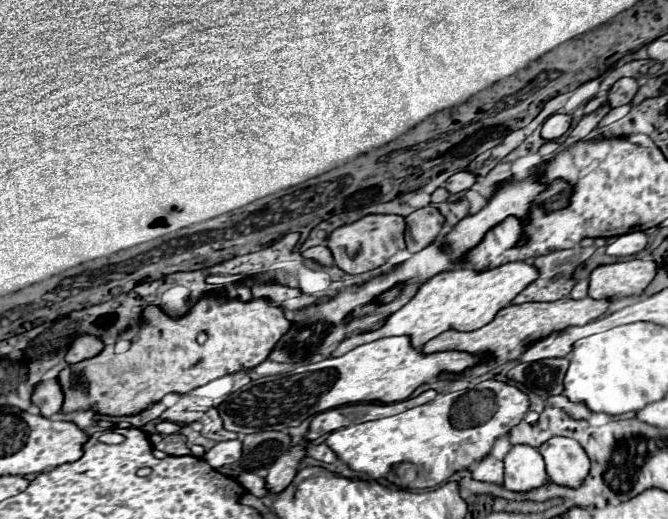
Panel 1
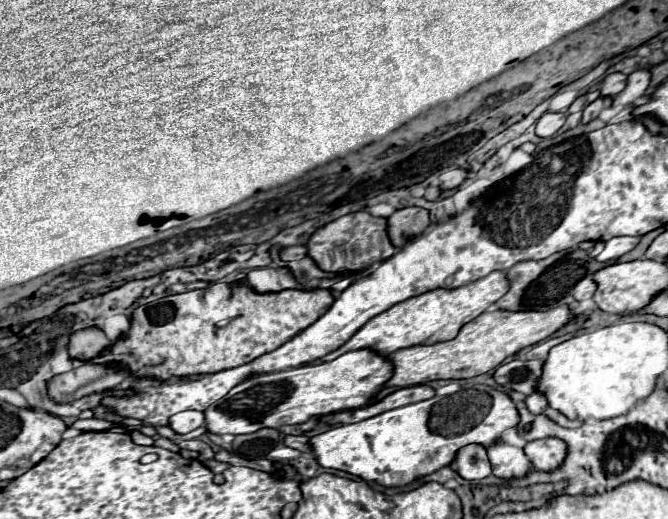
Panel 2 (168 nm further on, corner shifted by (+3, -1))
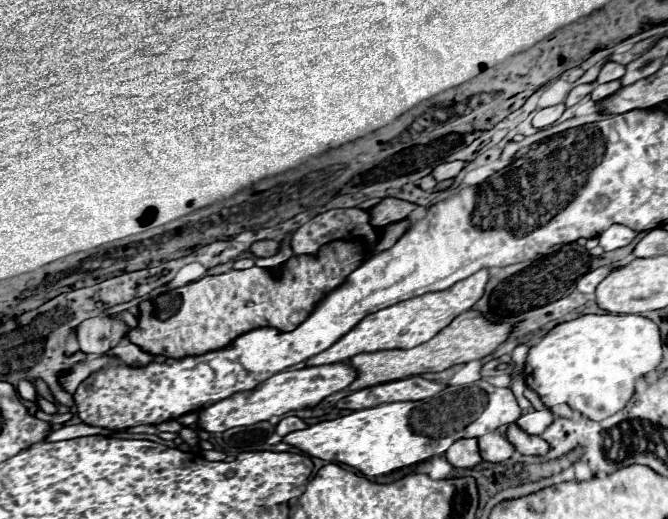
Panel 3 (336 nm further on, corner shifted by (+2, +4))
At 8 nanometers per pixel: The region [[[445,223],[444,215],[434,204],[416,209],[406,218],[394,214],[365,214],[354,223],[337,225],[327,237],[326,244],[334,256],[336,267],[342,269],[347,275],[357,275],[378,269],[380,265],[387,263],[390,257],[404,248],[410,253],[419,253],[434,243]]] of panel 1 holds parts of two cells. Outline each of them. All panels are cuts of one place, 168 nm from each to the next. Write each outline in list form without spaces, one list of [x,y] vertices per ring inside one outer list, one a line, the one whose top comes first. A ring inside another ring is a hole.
[[[434,204],[416,209],[407,215],[405,221],[405,249],[413,254],[432,245],[446,223],[444,215],[438,211]]]
[[[365,214],[358,221],[348,225],[337,225],[327,237],[327,246],[334,256],[336,267],[347,275],[357,275],[378,269],[387,263],[388,259],[406,248],[406,221],[400,215]]]

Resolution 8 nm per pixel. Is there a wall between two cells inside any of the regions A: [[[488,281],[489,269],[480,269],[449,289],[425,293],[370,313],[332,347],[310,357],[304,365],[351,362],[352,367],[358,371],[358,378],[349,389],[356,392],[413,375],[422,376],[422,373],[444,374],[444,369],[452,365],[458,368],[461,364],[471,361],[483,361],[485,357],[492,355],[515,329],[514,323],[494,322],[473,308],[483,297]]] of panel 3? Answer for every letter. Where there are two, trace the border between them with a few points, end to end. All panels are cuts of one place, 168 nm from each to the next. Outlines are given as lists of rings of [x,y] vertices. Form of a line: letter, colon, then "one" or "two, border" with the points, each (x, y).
A: two, border (473, 308), (458, 314), (435, 335), (420, 344), (409, 348), (359, 352), (348, 360)

